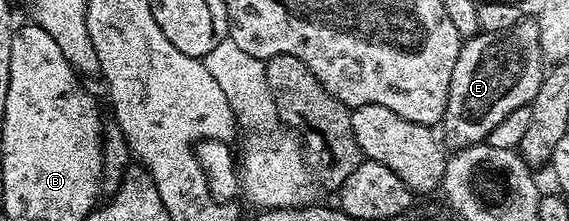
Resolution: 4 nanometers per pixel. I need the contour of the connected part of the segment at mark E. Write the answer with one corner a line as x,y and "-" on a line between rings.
520,19
518,24
504,32
479,32
462,41
457,54
457,66
453,66
453,78
449,82
449,98
441,121
441,140
448,149
468,148
471,144
486,141
493,126
509,118
513,110
526,108
543,81
545,61
539,45
539,25
534,19

